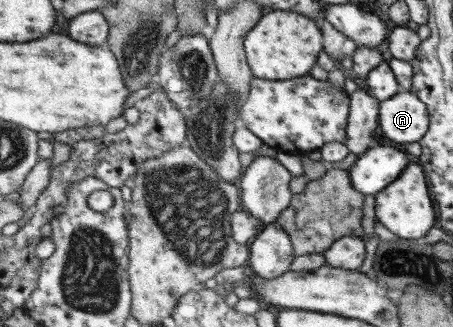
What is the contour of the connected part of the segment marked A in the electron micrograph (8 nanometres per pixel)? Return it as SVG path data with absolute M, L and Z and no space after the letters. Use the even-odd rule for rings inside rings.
M401 91L381 103L379 123L386 142L403 146L420 143L429 133L431 122L426 103L411 91Z

